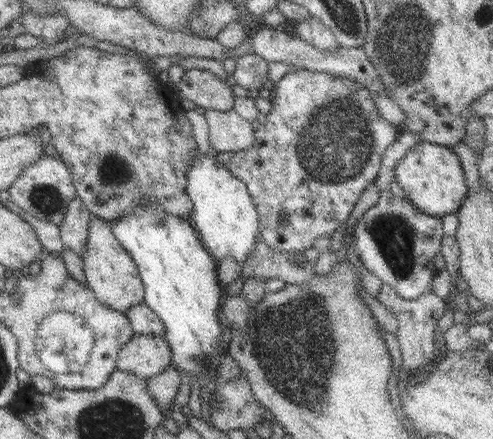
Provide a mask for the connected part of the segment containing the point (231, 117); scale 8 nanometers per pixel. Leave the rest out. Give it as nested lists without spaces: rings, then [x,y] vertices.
[[[233,108],[225,111],[208,109],[203,115],[208,121],[210,144],[218,153],[235,153],[254,144],[256,127]]]

